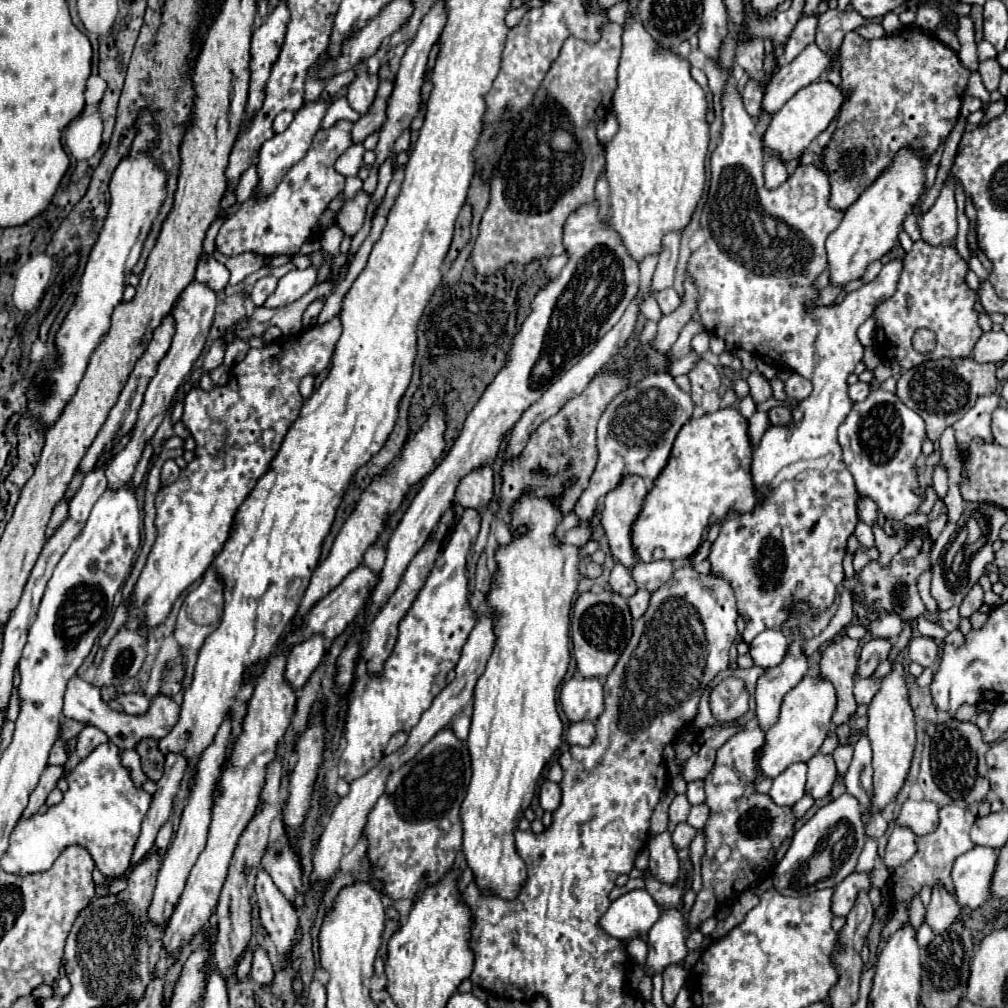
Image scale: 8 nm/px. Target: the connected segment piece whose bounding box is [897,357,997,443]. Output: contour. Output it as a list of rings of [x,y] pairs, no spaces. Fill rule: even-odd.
[[[971,357],[967,359],[937,359],[921,363],[919,367],[911,367],[901,373],[897,381],[897,397],[923,417],[927,425],[927,435],[933,443],[937,443],[947,427],[957,423],[973,405],[975,399],[989,395],[997,389],[995,363],[975,363]]]

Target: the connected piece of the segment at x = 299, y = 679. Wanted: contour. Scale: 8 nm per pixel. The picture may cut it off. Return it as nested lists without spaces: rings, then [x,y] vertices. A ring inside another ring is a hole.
[[[315,633],[305,641],[297,643],[291,649],[291,655],[287,657],[287,667],[285,667],[287,681],[295,689],[301,689],[315,671],[315,667],[321,663],[323,653],[325,653],[325,635]]]

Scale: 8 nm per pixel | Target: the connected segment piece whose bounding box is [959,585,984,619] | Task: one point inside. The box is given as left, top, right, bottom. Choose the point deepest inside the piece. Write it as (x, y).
(974, 600)

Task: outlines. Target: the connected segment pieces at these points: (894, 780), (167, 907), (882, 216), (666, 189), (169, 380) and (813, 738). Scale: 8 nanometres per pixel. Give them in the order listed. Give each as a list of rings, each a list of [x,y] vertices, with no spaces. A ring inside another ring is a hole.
[[[901,663],[893,665],[893,671],[883,677],[877,695],[869,703],[867,711],[869,723],[867,723],[867,735],[873,747],[873,795],[871,795],[871,807],[865,807],[865,813],[875,813],[885,809],[889,803],[895,801],[899,795],[909,767],[913,759],[915,749],[915,719],[911,705],[907,701],[907,687],[905,687],[905,671]]]
[[[225,721],[217,735],[215,735],[215,741],[205,749],[205,753],[201,755],[201,761],[197,765],[197,771],[195,771],[195,785],[189,793],[189,803],[187,807],[183,809],[183,817],[181,817],[181,825],[179,825],[179,831],[175,833],[175,839],[171,843],[171,847],[165,851],[165,857],[161,861],[161,869],[159,869],[159,877],[157,877],[157,887],[155,887],[155,893],[153,893],[153,901],[147,909],[147,917],[151,919],[151,925],[155,927],[163,927],[167,923],[167,919],[173,915],[177,903],[179,903],[179,895],[183,893],[183,887],[187,883],[187,875],[191,871],[191,867],[195,865],[199,853],[203,851],[205,847],[205,841],[207,841],[207,829],[209,829],[209,823],[211,823],[211,801],[213,801],[213,791],[215,791],[215,785],[221,777],[221,763],[223,763],[223,755],[225,755],[225,745],[229,741],[229,735],[231,735],[231,723]]]
[[[903,147],[899,155],[891,161],[891,167],[875,179],[867,191],[845,211],[841,225],[827,237],[827,257],[833,285],[847,285],[851,279],[859,279],[867,265],[881,259],[897,241],[903,231],[903,221],[915,211],[919,197],[925,193],[927,185],[927,159],[919,159],[911,147]]]
[[[629,17],[623,31],[623,53],[619,61],[619,81],[613,95],[619,131],[605,145],[607,181],[611,187],[611,227],[623,239],[627,253],[641,263],[647,255],[663,251],[663,237],[671,231],[683,231],[701,199],[705,187],[705,155],[709,145],[709,125],[705,121],[707,99],[697,81],[689,75],[689,63],[679,55],[661,49],[643,25]]]
[[[189,283],[183,293],[179,295],[177,303],[175,303],[175,335],[173,335],[173,341],[171,341],[171,349],[167,351],[167,355],[161,359],[159,367],[157,367],[157,373],[155,377],[151,379],[147,391],[145,391],[145,399],[143,399],[143,405],[139,409],[139,415],[137,415],[137,423],[133,427],[133,435],[129,439],[129,443],[115,453],[115,459],[111,459],[111,467],[107,467],[107,487],[119,487],[119,483],[127,483],[127,479],[133,477],[135,473],[135,465],[139,463],[139,459],[143,457],[143,449],[145,445],[151,441],[153,433],[157,431],[157,427],[161,425],[161,421],[165,419],[171,403],[173,403],[173,397],[179,389],[179,385],[187,379],[195,359],[201,355],[203,351],[203,345],[205,345],[205,339],[209,335],[209,327],[211,327],[211,321],[213,321],[213,315],[215,315],[215,305],[217,305],[217,295],[205,287],[203,283]]]
[[[807,675],[797,687],[793,687],[781,705],[781,717],[779,721],[765,733],[765,747],[759,757],[759,767],[763,777],[777,777],[781,771],[787,769],[787,765],[795,761],[809,761],[819,747],[823,745],[829,727],[831,727],[831,715],[835,713],[835,687],[831,681],[817,675]]]

